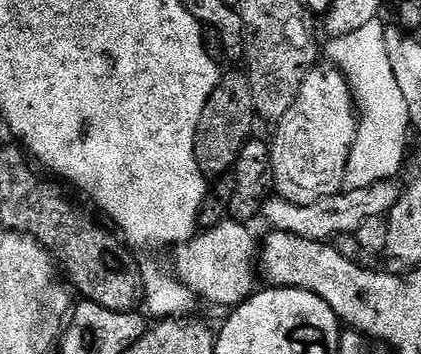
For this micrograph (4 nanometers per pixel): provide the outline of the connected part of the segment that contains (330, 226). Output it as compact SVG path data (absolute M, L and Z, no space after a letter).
M378 181L374 185L366 185L366 189L349 187L336 195L322 197L322 201L314 201L310 205L294 205L279 197L264 200L262 219L265 219L271 230L282 233L294 233L294 237L306 237L310 241L332 241L335 235L351 236L370 217L385 217L394 209L402 187L396 181Z

